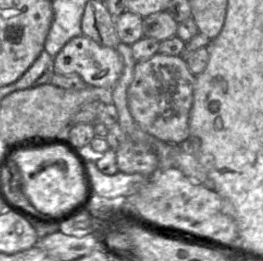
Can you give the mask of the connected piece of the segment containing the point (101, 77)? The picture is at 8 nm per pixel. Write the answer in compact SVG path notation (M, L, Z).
M83 34L72 38L53 58L54 73L77 74L87 86L111 89L123 71L116 48L106 47Z

